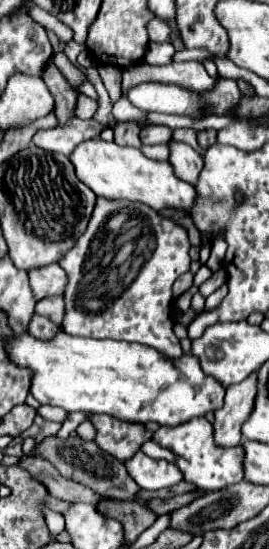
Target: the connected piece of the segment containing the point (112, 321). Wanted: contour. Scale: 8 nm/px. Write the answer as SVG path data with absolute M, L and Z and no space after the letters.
M97 199L89 225L81 239L59 259L59 265L67 273L65 285L65 319L61 329L69 335L91 337L91 339L119 339L135 341L149 345L161 351L167 357L181 357L179 339L173 333L171 319L171 301L173 301L173 283L179 275L189 271L189 237L187 231L173 223L171 219L161 217L151 207L131 201L109 201Z

